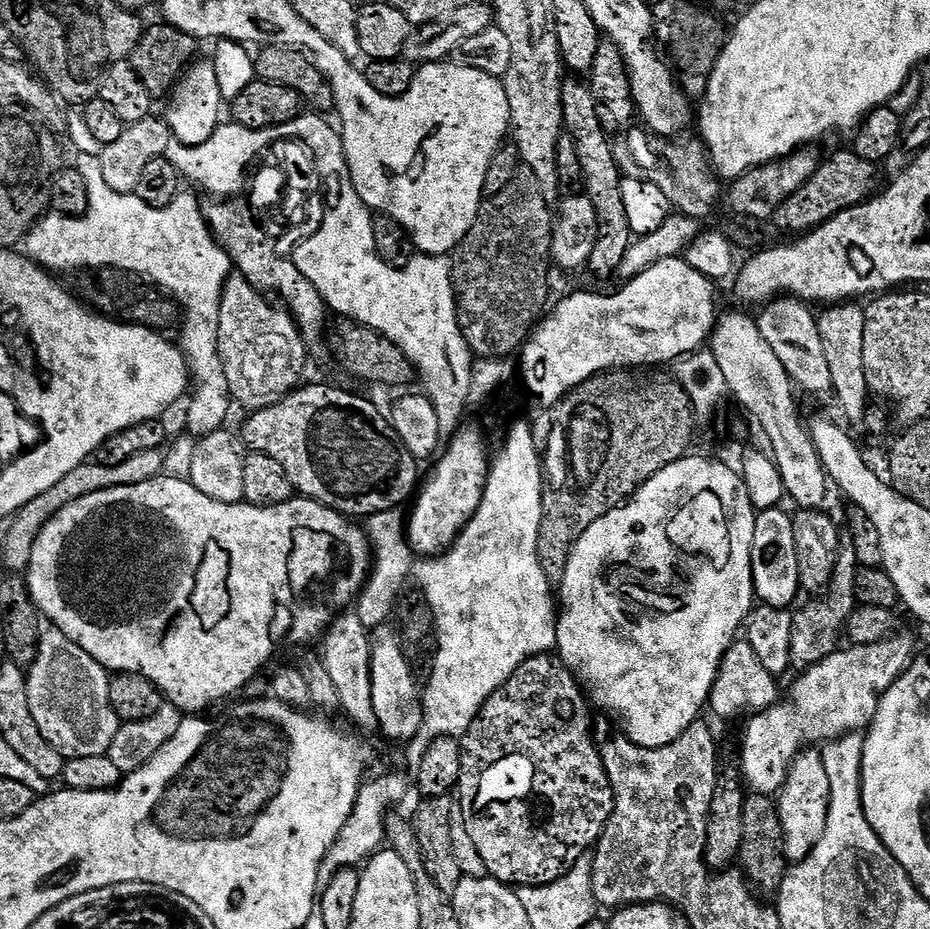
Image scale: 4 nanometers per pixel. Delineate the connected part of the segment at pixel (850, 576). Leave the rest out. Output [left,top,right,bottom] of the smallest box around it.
[791,530,859,672]

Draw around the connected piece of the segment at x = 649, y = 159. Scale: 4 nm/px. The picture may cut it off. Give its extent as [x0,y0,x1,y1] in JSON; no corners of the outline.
[613,126,724,222]

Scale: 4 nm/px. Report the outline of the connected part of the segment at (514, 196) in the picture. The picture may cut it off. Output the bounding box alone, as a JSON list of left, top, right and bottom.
[451,170,554,358]

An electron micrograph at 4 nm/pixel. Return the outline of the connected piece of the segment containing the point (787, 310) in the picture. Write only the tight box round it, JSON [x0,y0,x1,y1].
[758,298,831,396]

